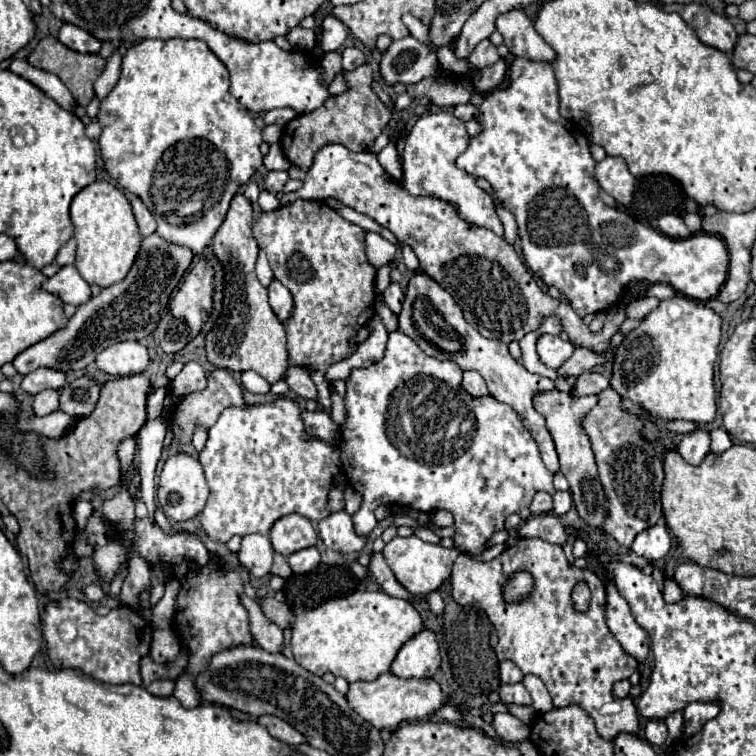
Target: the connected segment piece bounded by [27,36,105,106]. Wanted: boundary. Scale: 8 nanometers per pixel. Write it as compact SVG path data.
M47 36L43 38L35 50L29 54L29 64L33 64L35 68L41 68L41 70L47 70L51 74L57 74L61 78L61 82L71 90L73 98L77 100L77 104L81 106L87 106L91 102L91 98L95 96L93 92L93 82L99 78L99 74L103 72L105 68L105 58L99 56L99 54L81 54L81 52L73 52L71 48L65 48L57 38L53 36Z

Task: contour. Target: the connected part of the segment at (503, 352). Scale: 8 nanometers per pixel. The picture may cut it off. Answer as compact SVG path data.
M423 272L413 274L411 280L409 280L403 310L399 314L399 330L403 334L407 334L425 354L429 354L429 356L433 356L437 360L455 360L455 364L461 370L477 370L485 378L489 394L493 398L497 398L499 402L509 404L517 412L517 416L521 418L523 426L535 438L547 470L549 472L559 470L553 438L551 438L551 434L549 434L549 430L545 426L543 416L533 406L533 398L537 394L555 389L553 380L527 372L525 366L521 366L519 362L513 360L513 356L509 354L507 346L501 340L483 338L471 324L465 322L457 302L433 278L429 278Z

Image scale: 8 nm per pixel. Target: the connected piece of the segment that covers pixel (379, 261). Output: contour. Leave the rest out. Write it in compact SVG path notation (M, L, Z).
M367 232L365 236L367 236L367 256L375 268L381 268L395 258L397 246L385 240L379 232Z

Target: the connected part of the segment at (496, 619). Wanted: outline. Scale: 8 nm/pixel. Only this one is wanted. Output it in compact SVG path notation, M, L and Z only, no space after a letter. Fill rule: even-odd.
M521 538L491 562L477 562L459 554L453 564L451 582L457 604L475 606L485 612L497 628L497 658L515 662L523 674L539 676L547 686L555 708L579 704L595 720L597 732L609 742L621 732L637 734L639 714L633 700L621 700L611 694L617 680L625 680L633 674L637 660L621 648L605 622L605 586L595 572L569 564L563 548L557 544L549 544L541 538ZM517 570L529 570L533 574L535 590L525 602L507 604L501 590L507 576ZM579 580L585 580L591 588L591 606L583 614L575 612L571 602L571 590Z

